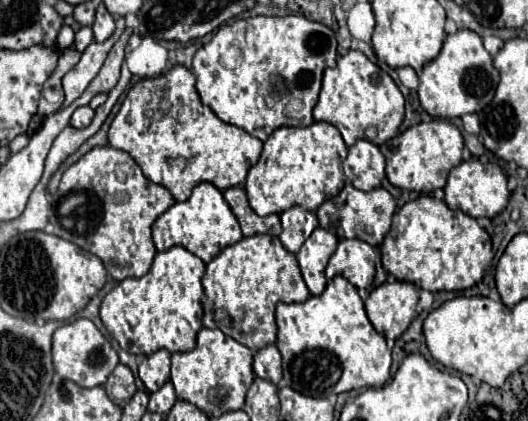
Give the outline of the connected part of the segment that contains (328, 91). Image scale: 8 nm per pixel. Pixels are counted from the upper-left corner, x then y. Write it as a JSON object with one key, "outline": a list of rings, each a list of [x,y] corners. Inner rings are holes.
{"outline":[[[349,51],[337,59],[335,67],[327,67],[319,101],[313,109],[315,121],[327,121],[339,129],[347,147],[357,139],[381,145],[399,133],[403,121],[405,99],[395,81],[381,67],[371,63],[361,51]]]}

